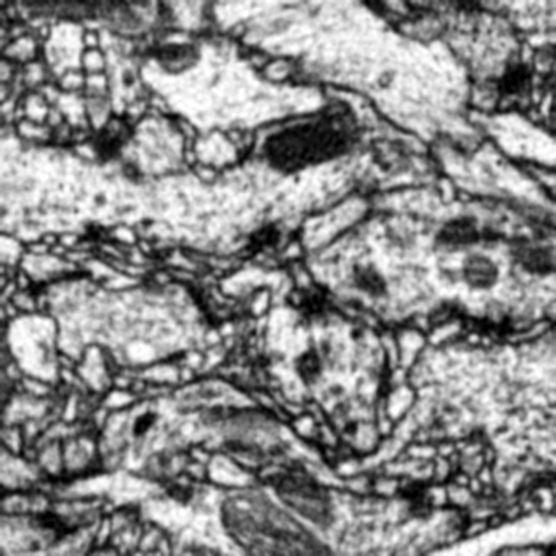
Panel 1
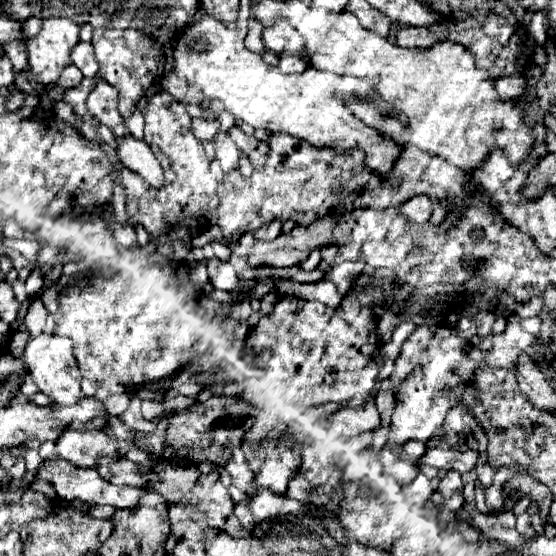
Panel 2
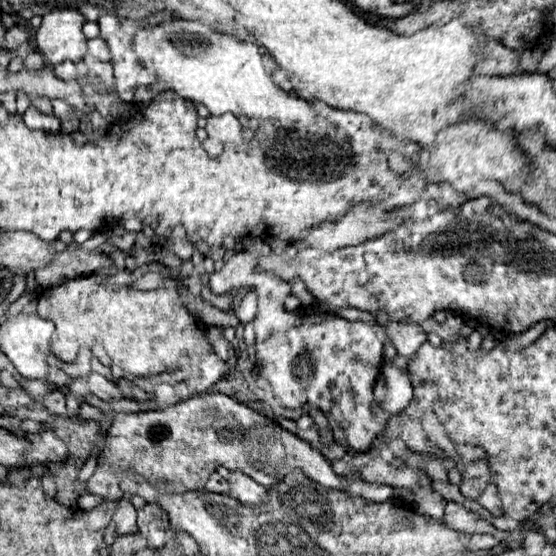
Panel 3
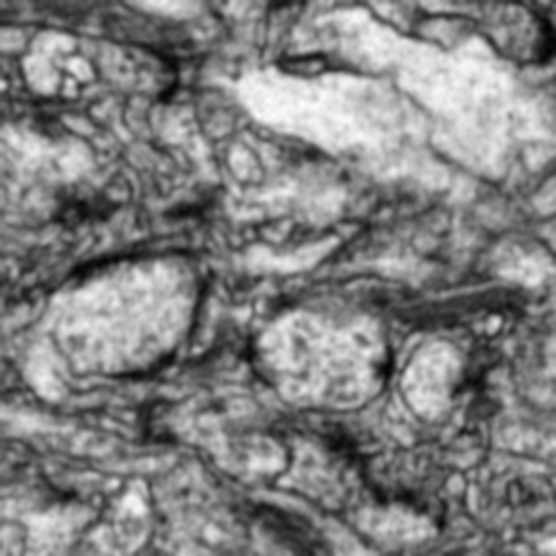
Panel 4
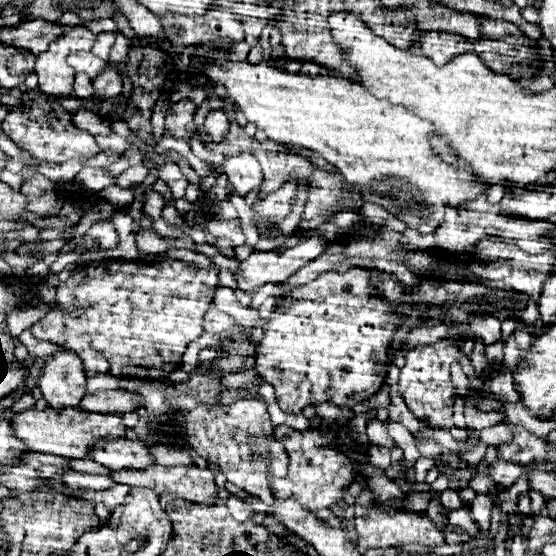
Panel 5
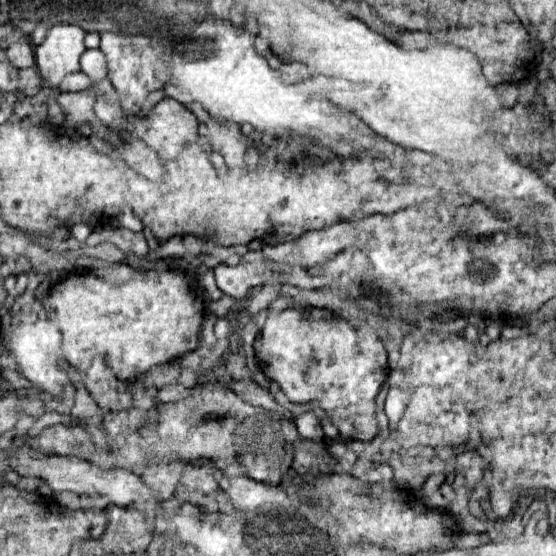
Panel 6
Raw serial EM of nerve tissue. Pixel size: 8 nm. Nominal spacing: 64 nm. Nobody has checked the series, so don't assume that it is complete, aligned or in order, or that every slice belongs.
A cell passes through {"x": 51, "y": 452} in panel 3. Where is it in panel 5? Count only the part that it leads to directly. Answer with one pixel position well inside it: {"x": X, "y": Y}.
{"x": 118, "y": 455}

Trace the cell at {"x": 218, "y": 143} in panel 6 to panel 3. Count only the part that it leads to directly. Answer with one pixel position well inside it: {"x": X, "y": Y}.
{"x": 226, "y": 128}

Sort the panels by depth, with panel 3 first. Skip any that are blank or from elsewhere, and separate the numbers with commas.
3, 1, 6, 2, 4, 5

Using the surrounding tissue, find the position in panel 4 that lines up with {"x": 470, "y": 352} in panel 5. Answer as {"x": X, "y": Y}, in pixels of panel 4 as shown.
{"x": 470, "y": 346}

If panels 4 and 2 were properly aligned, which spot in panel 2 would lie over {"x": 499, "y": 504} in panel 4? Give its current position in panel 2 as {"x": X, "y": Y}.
{"x": 501, "y": 510}

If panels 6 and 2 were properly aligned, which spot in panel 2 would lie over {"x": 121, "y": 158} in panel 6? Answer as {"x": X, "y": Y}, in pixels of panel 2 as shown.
{"x": 113, "y": 152}

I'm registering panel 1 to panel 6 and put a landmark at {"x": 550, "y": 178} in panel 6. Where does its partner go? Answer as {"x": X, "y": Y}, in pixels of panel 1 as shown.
{"x": 544, "y": 180}

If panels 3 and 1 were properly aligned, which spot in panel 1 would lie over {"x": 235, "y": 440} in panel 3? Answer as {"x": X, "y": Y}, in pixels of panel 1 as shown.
{"x": 220, "y": 422}

